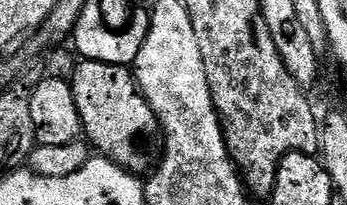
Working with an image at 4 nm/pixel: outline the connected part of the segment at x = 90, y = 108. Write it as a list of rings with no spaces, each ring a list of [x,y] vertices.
[[[83,60],[76,65],[75,74],[69,81],[73,88],[73,100],[77,100],[77,112],[81,116],[86,141],[102,157],[108,158],[110,162],[116,162],[123,170],[128,170],[136,176],[150,175],[161,157],[160,150],[165,139],[163,128],[159,125],[159,118],[140,92],[134,73],[125,66]]]

